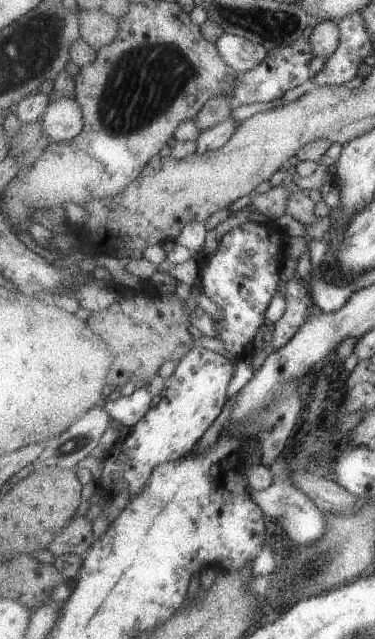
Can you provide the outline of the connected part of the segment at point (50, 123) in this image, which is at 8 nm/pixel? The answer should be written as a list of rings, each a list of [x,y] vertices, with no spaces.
[[[61,99],[51,102],[42,120],[53,141],[72,141],[84,131],[85,111],[77,99]]]

